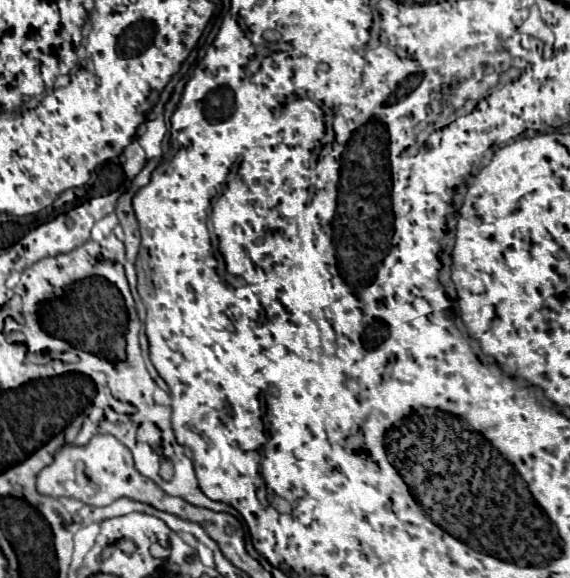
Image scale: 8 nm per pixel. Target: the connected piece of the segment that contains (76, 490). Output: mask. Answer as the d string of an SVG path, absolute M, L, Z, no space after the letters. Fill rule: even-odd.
M94 435L90 439L90 443L86 443L82 447L68 445L68 443L62 445L58 449L58 453L54 455L54 461L38 473L36 489L42 495L74 497L74 499L78 499L86 505L94 505L94 507L104 507L104 505L110 505L112 501L116 501L120 497L130 497L130 499L148 503L156 509L174 513L182 519L188 519L188 521L194 521L200 525L204 523L204 515L196 515L196 511L180 511L180 497L166 495L154 481L140 475L134 467L132 453L128 451L128 447L124 447L112 435ZM78 475L82 475L84 481L78 481L76 479Z

